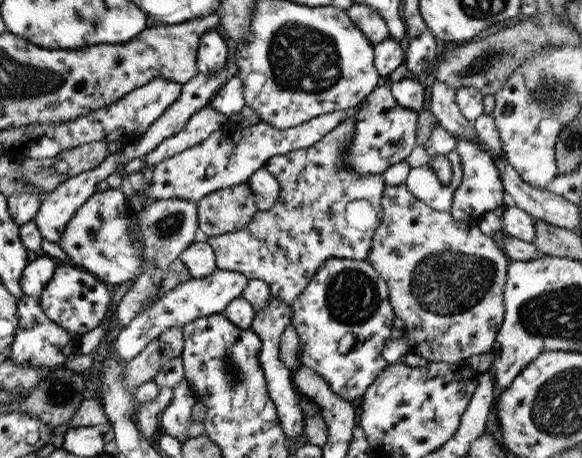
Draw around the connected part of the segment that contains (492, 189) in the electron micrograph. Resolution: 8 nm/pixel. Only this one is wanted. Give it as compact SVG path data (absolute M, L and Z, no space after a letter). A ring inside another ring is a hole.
M455 139L455 141L454 151L459 156L462 178L461 183L452 195L450 211L448 212L456 221L466 221L468 225L474 224L476 226L479 219L488 210L496 209L496 207L502 205L503 186L489 153L485 153L471 139Z

